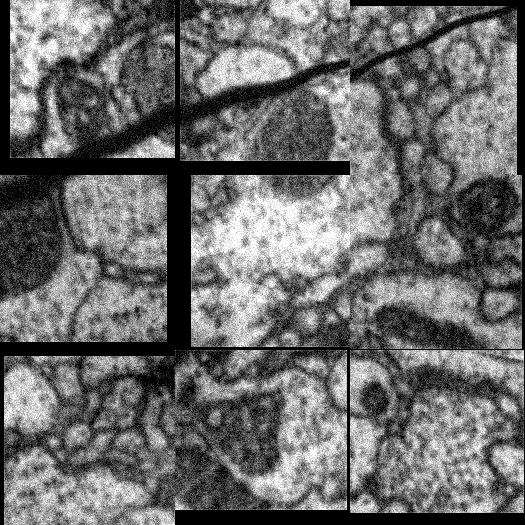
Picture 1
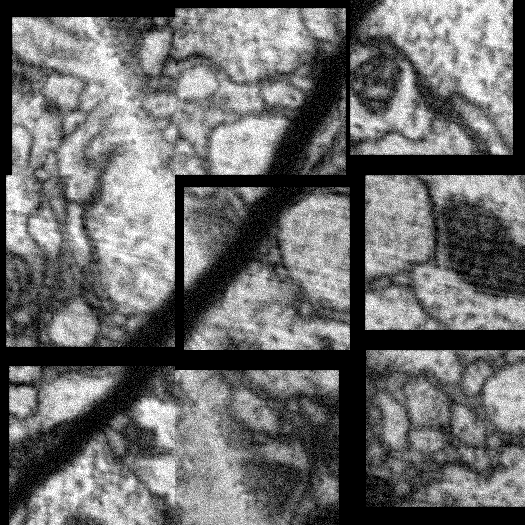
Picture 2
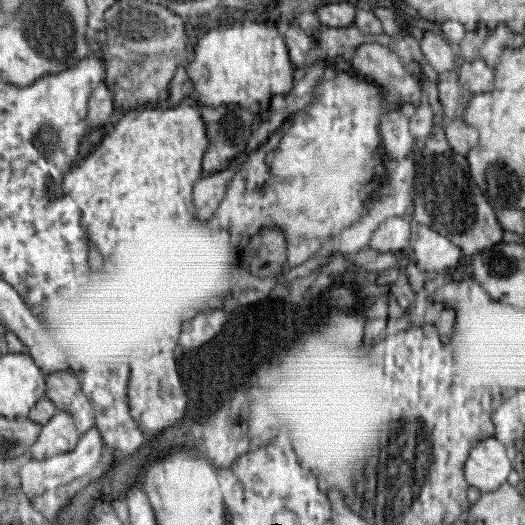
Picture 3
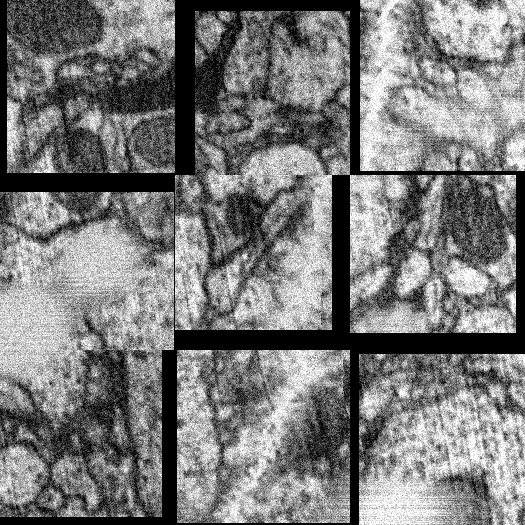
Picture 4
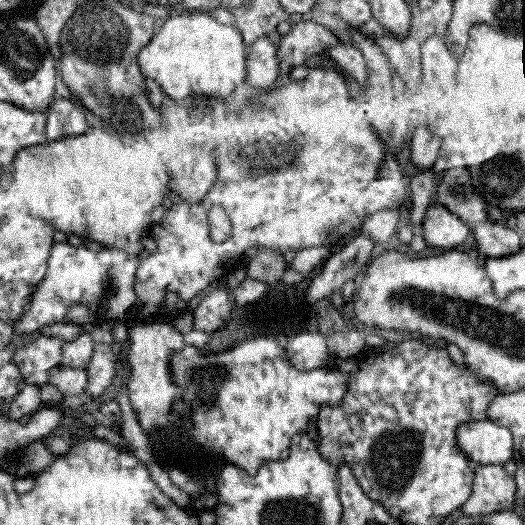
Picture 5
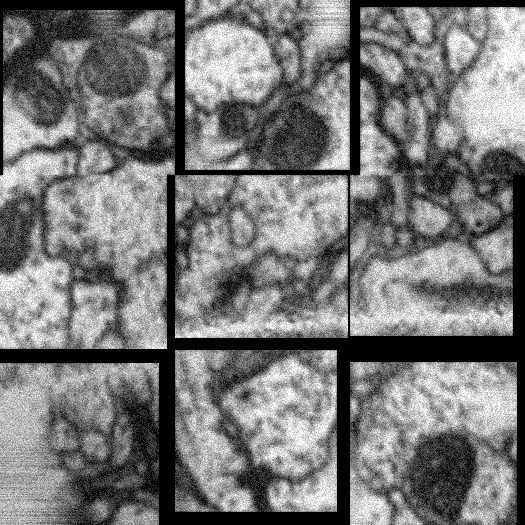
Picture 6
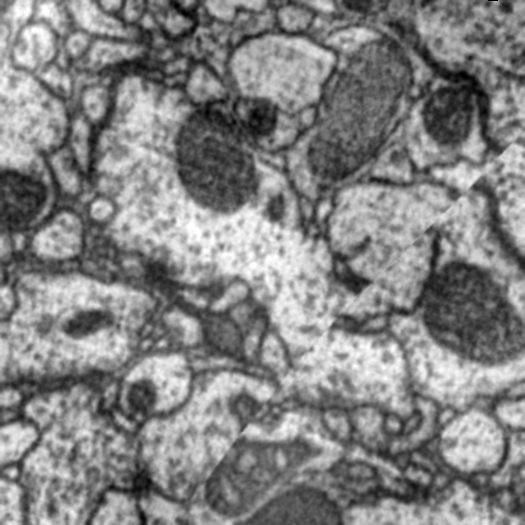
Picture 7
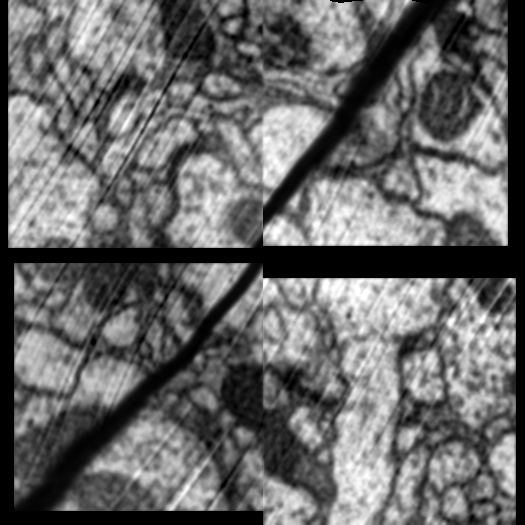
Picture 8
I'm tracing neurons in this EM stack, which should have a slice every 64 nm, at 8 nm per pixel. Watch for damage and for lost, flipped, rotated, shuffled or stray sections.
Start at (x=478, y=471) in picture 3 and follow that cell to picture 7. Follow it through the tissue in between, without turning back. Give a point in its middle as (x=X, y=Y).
(x=5, y=447)

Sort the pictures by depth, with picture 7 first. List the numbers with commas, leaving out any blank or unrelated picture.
7, 1, 2, 5, 6, 8, 4, 3

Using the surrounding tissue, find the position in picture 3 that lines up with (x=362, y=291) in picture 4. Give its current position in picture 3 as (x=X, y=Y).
(x=330, y=253)

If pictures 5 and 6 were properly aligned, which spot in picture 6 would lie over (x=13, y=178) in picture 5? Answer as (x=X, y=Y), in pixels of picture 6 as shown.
(x=39, y=210)

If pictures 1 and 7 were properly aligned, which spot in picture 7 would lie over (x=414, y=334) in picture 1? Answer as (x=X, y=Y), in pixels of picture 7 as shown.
(x=75, y=330)

